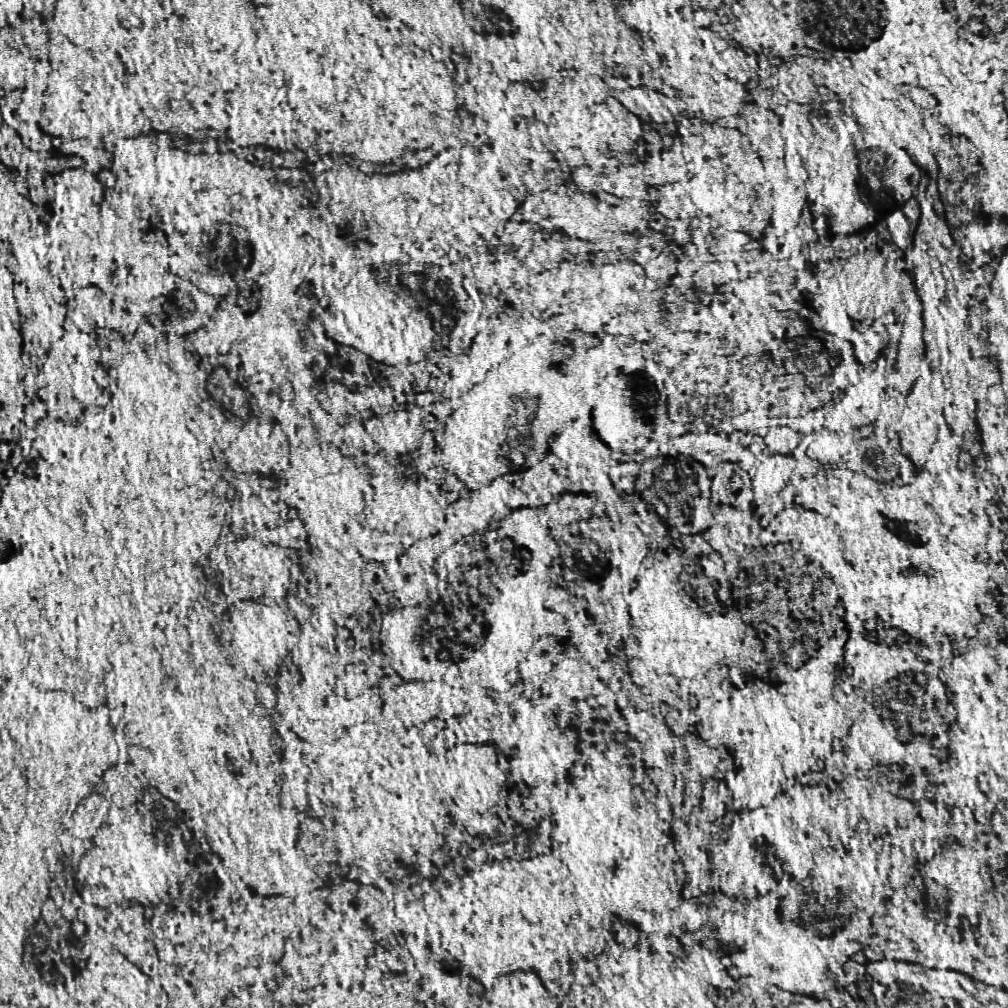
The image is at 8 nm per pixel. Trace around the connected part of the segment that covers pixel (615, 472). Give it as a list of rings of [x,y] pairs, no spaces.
[[[621,462],[611,466],[611,482],[617,490],[623,490],[623,486],[631,486],[633,476],[639,470],[639,462]]]

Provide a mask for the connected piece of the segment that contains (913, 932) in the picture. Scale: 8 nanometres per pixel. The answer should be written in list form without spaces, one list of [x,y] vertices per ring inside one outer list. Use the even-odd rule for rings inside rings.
[[[955,842],[945,844],[907,886],[895,890],[893,896],[885,900],[885,914],[873,920],[875,928],[873,942],[881,946],[887,958],[891,960],[917,962],[929,968],[973,974],[973,954],[967,942],[973,940],[973,930],[977,930],[977,898],[985,888],[985,878],[987,878],[987,850],[975,852]]]

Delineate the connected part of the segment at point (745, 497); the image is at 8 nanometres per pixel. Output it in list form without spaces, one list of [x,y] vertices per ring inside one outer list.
[[[715,462],[709,466],[713,474],[711,500],[717,504],[729,504],[735,508],[747,508],[751,504],[751,488],[747,474],[731,462]]]

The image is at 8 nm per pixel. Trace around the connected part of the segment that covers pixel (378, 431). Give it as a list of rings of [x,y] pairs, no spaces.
[[[409,410],[389,412],[385,416],[371,416],[363,420],[365,428],[375,436],[381,452],[387,458],[413,452],[421,442],[421,416]]]

